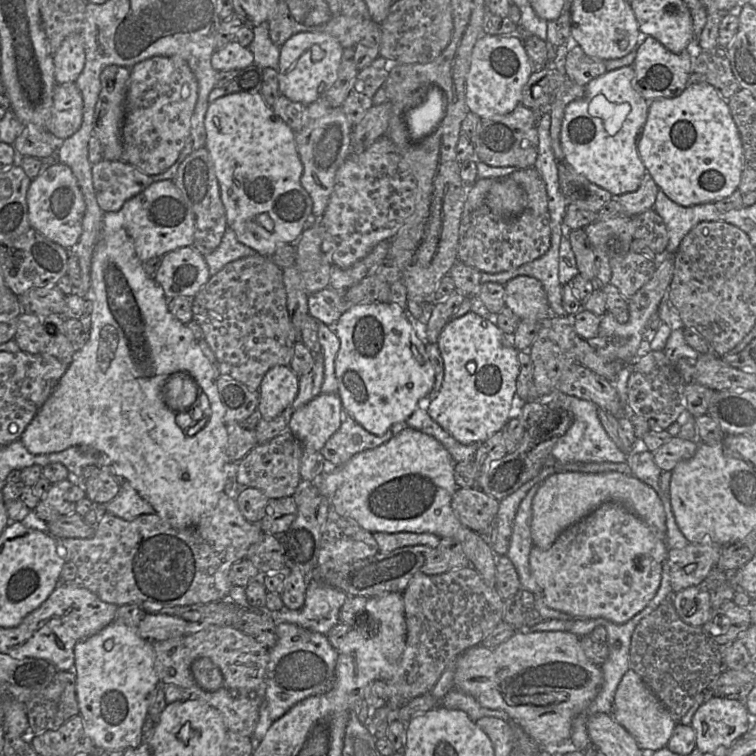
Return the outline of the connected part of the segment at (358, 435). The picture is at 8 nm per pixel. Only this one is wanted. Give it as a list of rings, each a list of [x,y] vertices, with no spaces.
[[[344,415],[338,430],[328,439],[320,452],[328,466],[338,468],[357,453],[384,444],[391,439],[396,430],[392,429],[376,436],[366,431],[351,416]]]

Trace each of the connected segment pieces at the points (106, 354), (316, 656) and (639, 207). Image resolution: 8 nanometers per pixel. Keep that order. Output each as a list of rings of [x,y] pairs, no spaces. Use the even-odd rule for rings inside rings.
[[[119,229],[112,234],[100,235],[95,246],[90,271],[90,298],[92,301],[91,329],[88,342],[78,351],[76,351],[72,362],[67,367],[57,385],[40,407],[34,418],[28,424],[22,433],[20,440],[25,448],[34,455],[60,452],[72,446],[88,447],[105,457],[110,463],[115,473],[138,492],[138,494],[147,501],[154,509],[155,513],[171,527],[176,529],[185,529],[198,524],[202,516],[213,510],[219,501],[220,495],[225,489],[225,484],[229,477],[234,475],[234,466],[227,456],[228,431],[226,424],[225,408],[221,402],[216,385],[216,373],[203,354],[198,340],[194,337],[192,331],[178,319],[176,319],[168,309],[168,299],[164,294],[163,288],[155,281],[153,276],[147,274],[143,267],[143,262],[136,254],[134,243],[126,230]],[[176,373],[188,374],[197,384],[203,401],[200,401],[199,412],[203,412],[202,418],[207,418],[207,424],[196,434],[188,436],[176,423],[176,415],[181,411],[170,409],[163,396],[163,388],[167,379]]]
[[[290,623],[277,624],[276,632],[278,640],[269,649],[265,698],[260,706],[258,723],[251,736],[252,753],[274,721],[298,702],[328,692],[336,680],[338,651],[331,645],[326,635]]]
[[[646,169],[646,173],[636,191],[614,196],[619,204],[619,214],[634,217],[653,209],[658,191],[659,187]]]

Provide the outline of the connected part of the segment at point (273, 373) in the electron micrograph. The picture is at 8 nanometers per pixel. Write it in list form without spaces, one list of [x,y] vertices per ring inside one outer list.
[[[274,366],[258,388],[257,417],[272,420],[291,406],[299,391],[299,376],[287,366]]]

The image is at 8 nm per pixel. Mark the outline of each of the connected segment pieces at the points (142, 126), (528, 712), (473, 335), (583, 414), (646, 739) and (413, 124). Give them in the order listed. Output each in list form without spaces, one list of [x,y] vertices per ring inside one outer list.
[[[154,56],[132,66],[121,133],[121,160],[149,176],[171,167],[187,141],[197,98],[197,79],[188,64],[178,56]]]
[[[517,630],[509,639],[493,648],[472,646],[456,658],[455,688],[473,696],[486,708],[504,710],[538,744],[554,755],[554,748],[571,737],[575,717],[584,711],[599,693],[603,683],[600,666],[583,653],[580,637],[570,631]]]
[[[473,296],[473,308],[463,316],[459,318],[451,319],[441,330],[438,341],[437,341],[443,362],[444,362],[444,379],[442,387],[437,396],[430,401],[427,407],[427,411],[430,417],[438,423],[446,432],[448,432],[453,438],[464,445],[483,443],[495,433],[502,430],[509,419],[519,418],[520,419],[520,402],[516,398],[516,387],[517,378],[519,374],[519,361],[518,361],[518,350],[514,346],[513,334],[509,335],[504,333],[495,324],[495,315],[488,315],[482,307],[479,305],[476,296]]]
[[[554,390],[550,394],[541,396],[540,399],[535,399],[531,402],[541,402],[544,405],[550,401],[561,401],[564,406],[569,407],[573,413],[572,425],[558,440],[551,451],[551,456],[555,458],[559,466],[565,466],[571,463],[626,462],[627,454],[615,444],[603,428],[598,417],[598,407],[596,404],[565,394],[559,390]]]
[[[632,669],[623,675],[617,687],[613,717],[634,737],[643,751],[657,751],[666,747],[676,725],[667,709]]]
[[[435,86],[430,87],[420,105],[405,112],[408,133],[412,133],[418,141],[425,140],[440,123],[446,107],[443,91]]]

